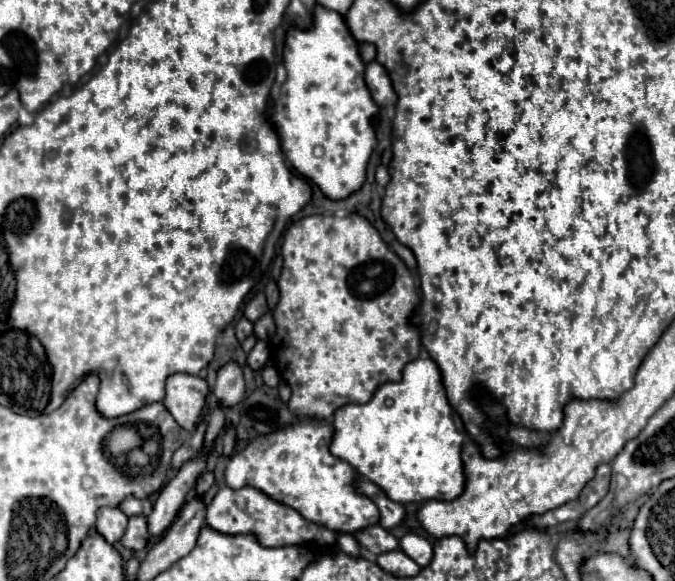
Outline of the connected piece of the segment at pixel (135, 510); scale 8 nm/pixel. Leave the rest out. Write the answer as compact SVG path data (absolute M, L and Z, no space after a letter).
M128 495L122 503L120 503L120 509L132 517L132 515L150 515L152 511L152 503L148 499L138 499L134 495Z

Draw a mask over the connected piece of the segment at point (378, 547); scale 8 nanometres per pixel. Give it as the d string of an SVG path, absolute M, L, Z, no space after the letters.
M374 525L374 527L366 527L362 531L356 533L358 541L362 543L362 547L374 555L380 555L380 553L386 553L386 551L394 551L400 547L398 539L394 535L390 535L390 531L386 531L384 527L380 525Z

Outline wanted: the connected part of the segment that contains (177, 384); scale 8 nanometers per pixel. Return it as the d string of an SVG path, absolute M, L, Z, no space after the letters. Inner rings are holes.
M178 373L166 379L164 405L176 419L176 423L192 433L206 405L206 395L208 383L204 379L188 373Z

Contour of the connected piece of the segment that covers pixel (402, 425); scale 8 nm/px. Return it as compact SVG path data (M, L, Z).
M414 359L402 369L402 379L380 385L368 403L348 403L334 413L334 437L330 453L348 461L364 479L376 483L392 501L422 503L430 499L452 501L464 491L462 443L466 431L460 431L456 411L448 403L442 387L440 369L432 359Z

